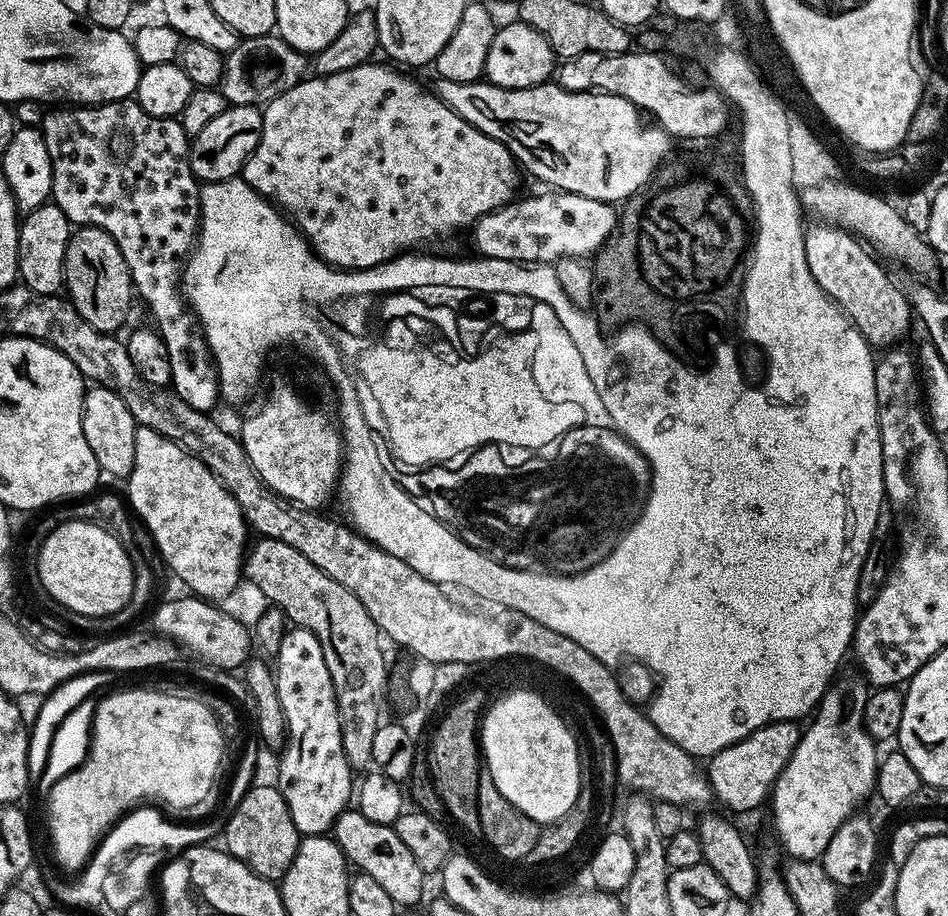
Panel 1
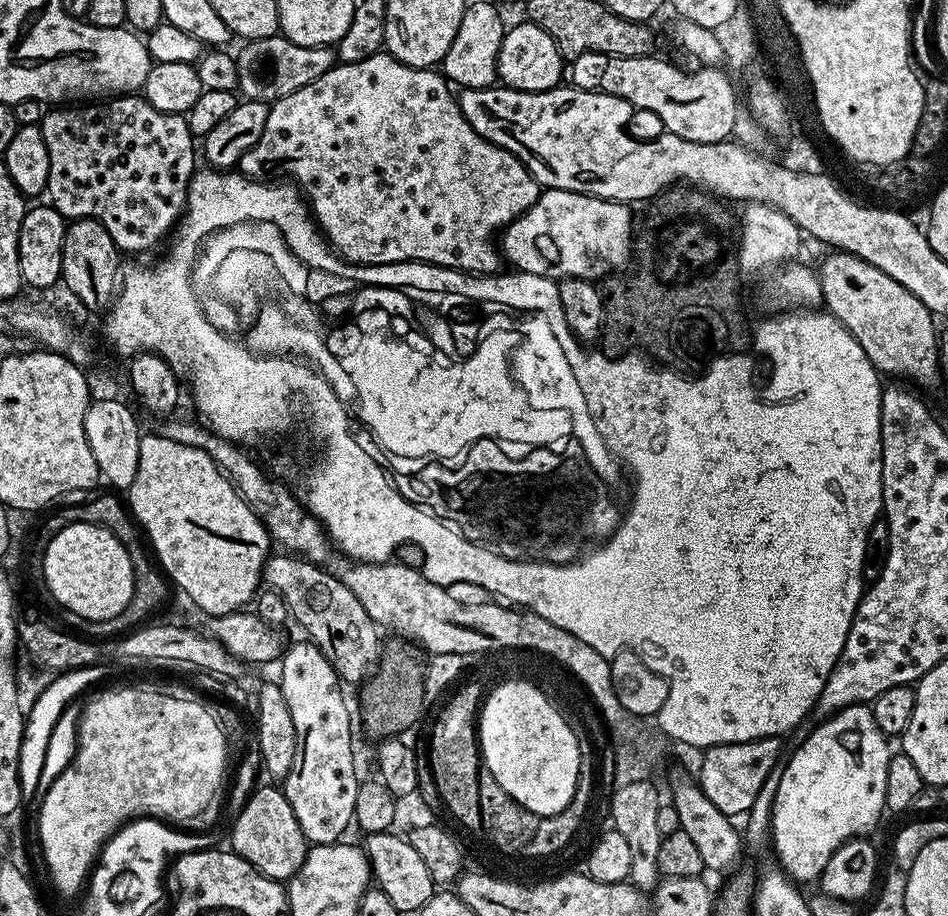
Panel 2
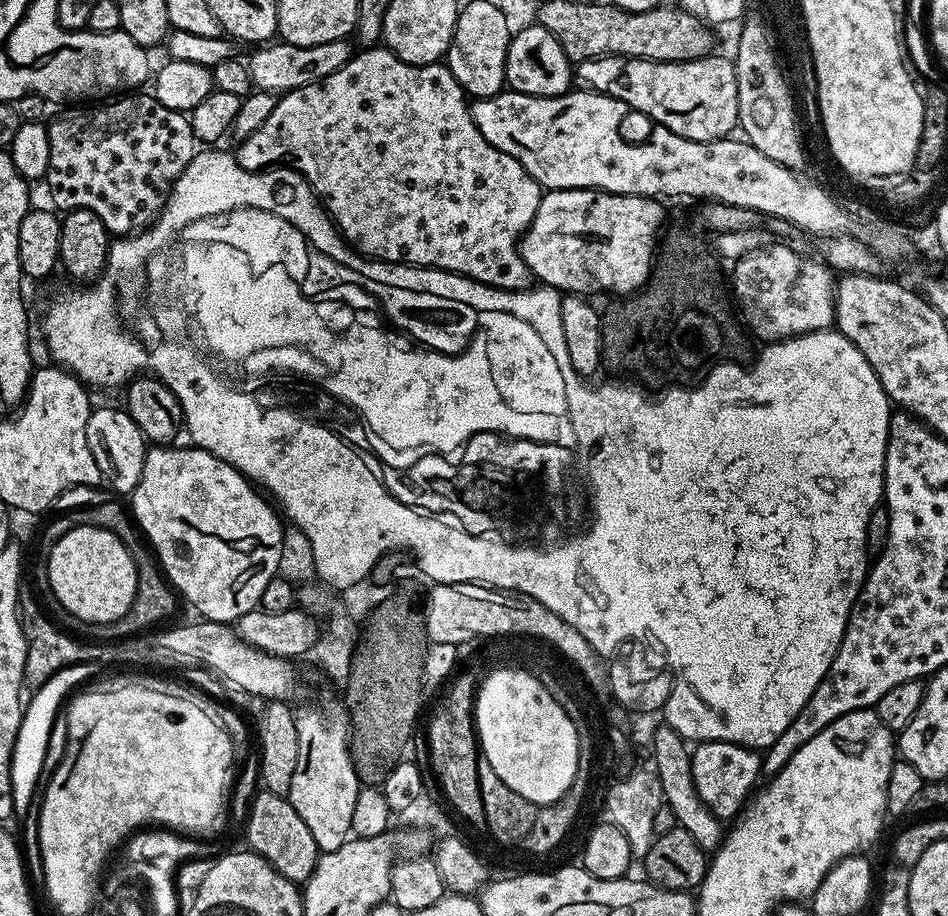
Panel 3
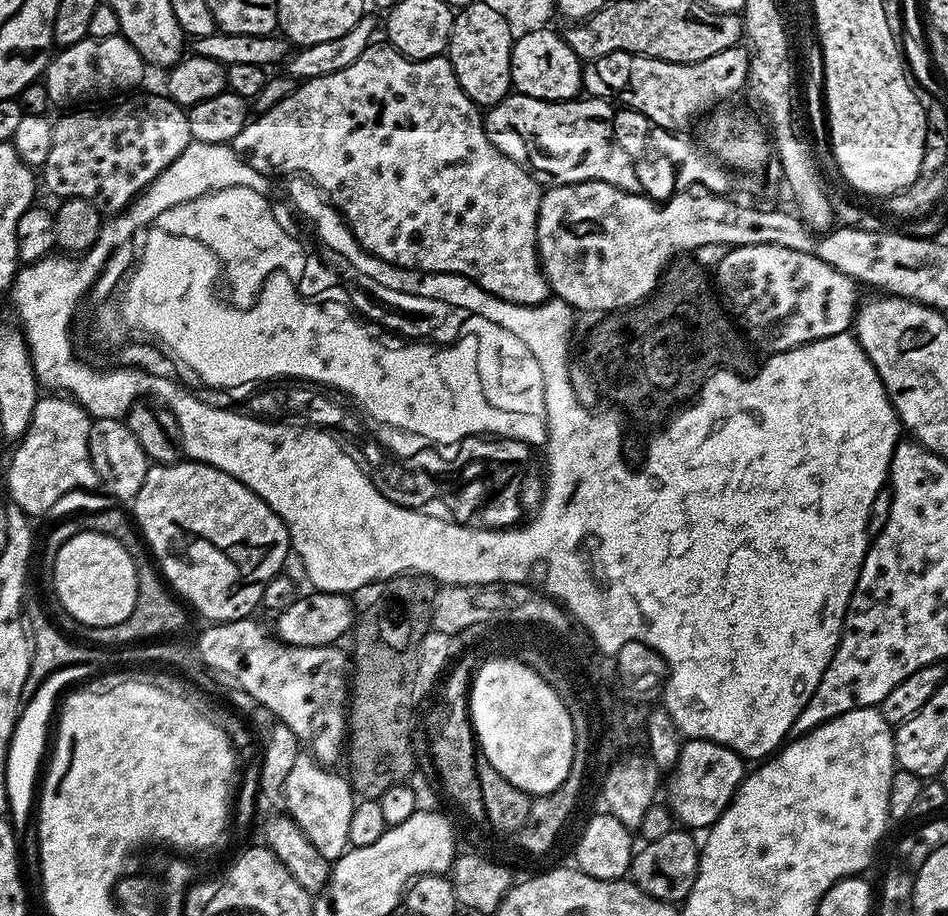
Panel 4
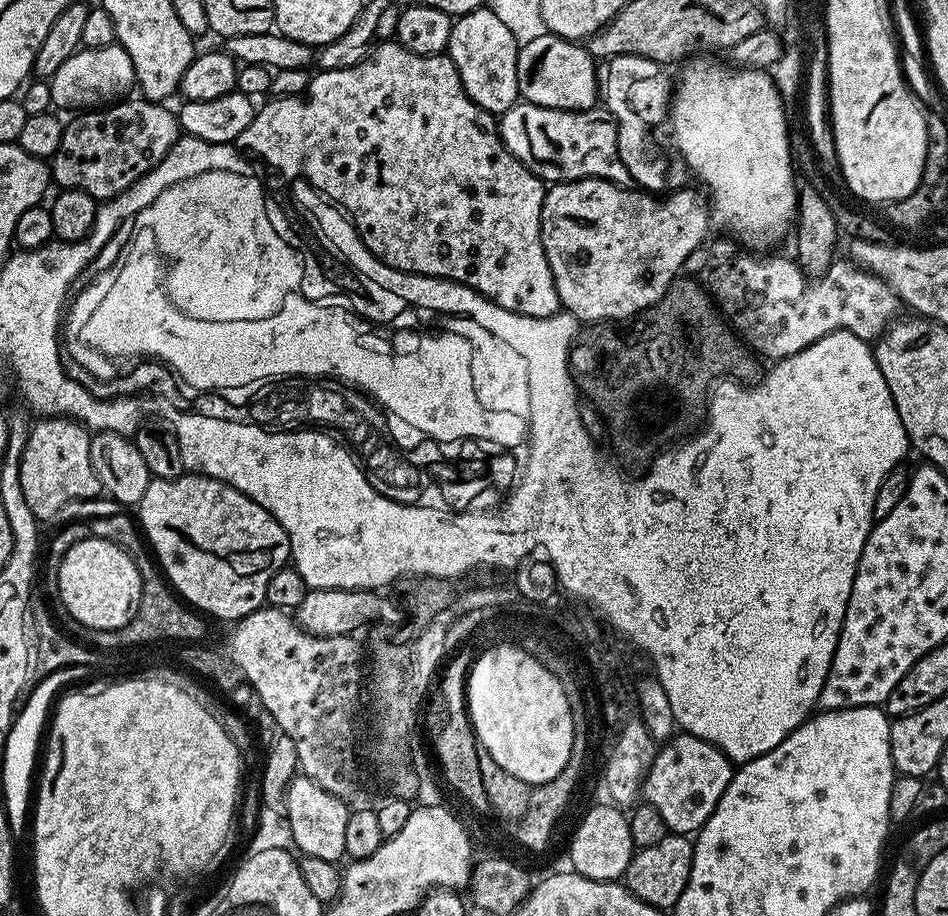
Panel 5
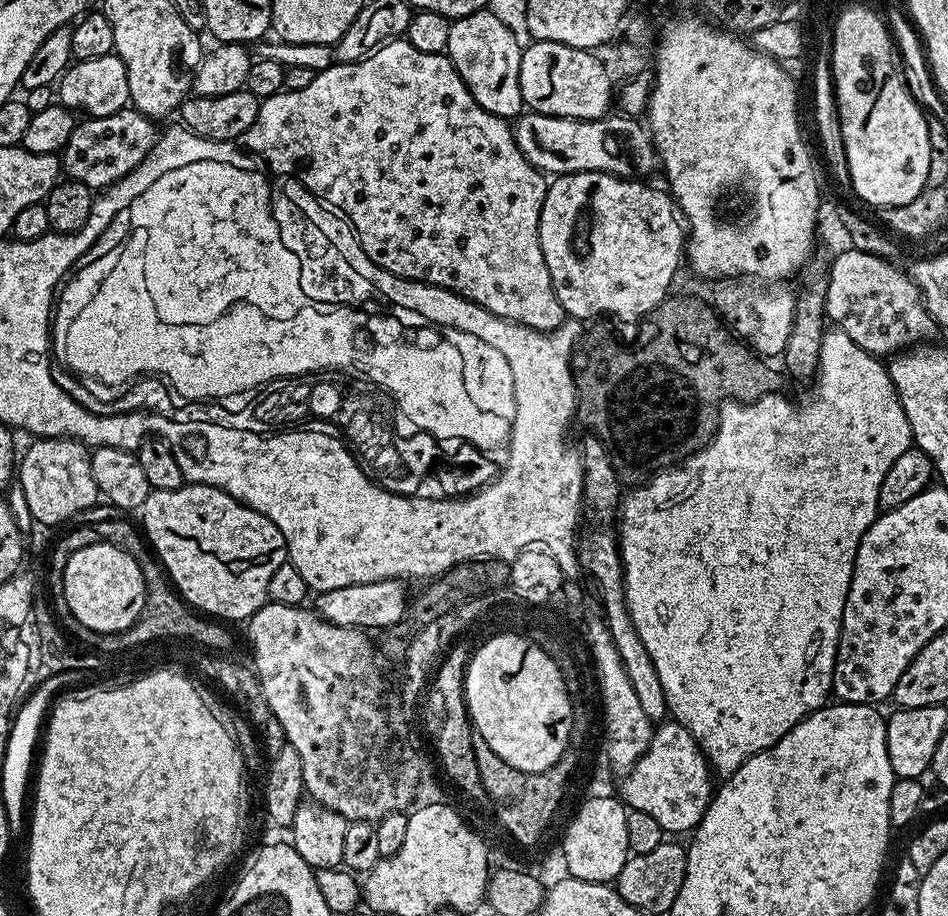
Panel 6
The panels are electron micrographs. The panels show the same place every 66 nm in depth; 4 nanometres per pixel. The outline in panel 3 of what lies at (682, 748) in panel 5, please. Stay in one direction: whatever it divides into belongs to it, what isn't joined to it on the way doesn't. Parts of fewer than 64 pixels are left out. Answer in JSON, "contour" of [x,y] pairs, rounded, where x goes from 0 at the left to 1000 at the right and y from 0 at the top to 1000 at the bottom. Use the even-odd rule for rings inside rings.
{"contour":[[[744,808],[735,811],[729,818],[729,823],[732,858],[738,874],[762,897],[780,892],[785,879],[789,877],[799,859],[797,852],[803,850],[803,822],[785,817],[781,812],[771,812],[761,808]]]}

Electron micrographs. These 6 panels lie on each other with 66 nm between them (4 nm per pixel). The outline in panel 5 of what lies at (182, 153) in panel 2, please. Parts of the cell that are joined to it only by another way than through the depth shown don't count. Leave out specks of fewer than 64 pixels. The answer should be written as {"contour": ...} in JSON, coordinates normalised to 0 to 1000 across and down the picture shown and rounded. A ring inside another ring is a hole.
{"contour":[[[131,107],[126,111],[111,116],[104,120],[89,120],[68,136],[65,155],[61,155],[61,164],[53,172],[53,192],[63,200],[64,206],[81,205],[91,207],[103,221],[118,218],[128,214],[137,202],[160,187],[160,182],[186,158],[192,145],[190,133],[185,121],[181,122],[172,112],[151,107]]]}

